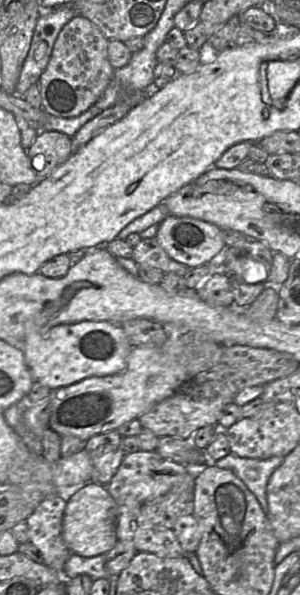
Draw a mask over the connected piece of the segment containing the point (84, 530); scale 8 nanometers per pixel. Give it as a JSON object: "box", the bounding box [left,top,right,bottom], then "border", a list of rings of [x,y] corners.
{"box":[62,482,117,557],"border":[[[88,482],[67,500],[65,507],[62,537],[72,554],[94,557],[106,554],[117,543],[116,507],[107,486]]]}

